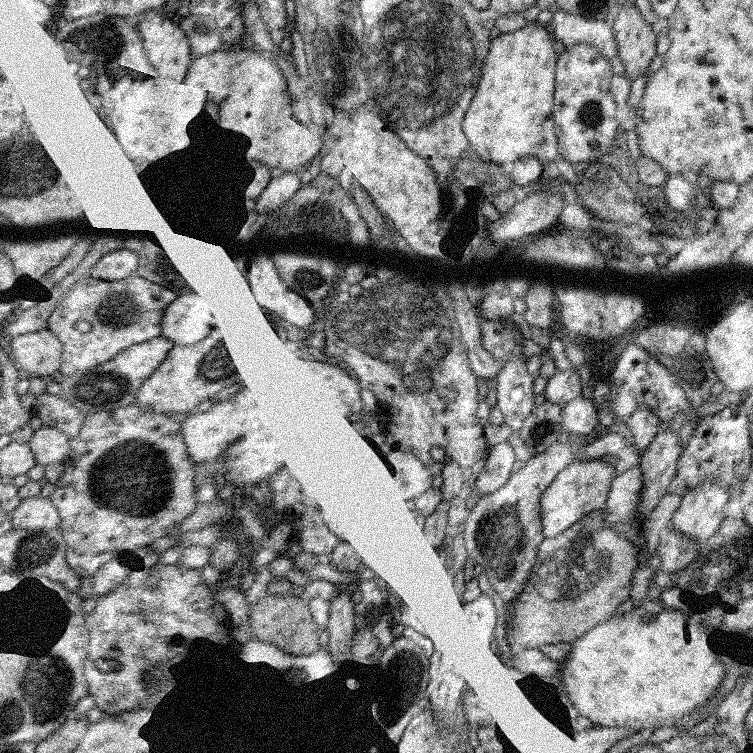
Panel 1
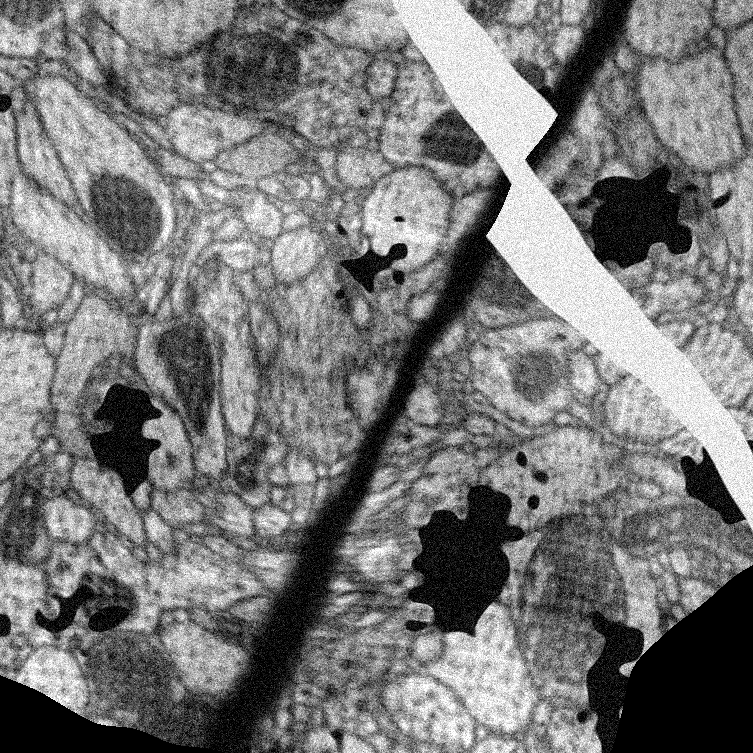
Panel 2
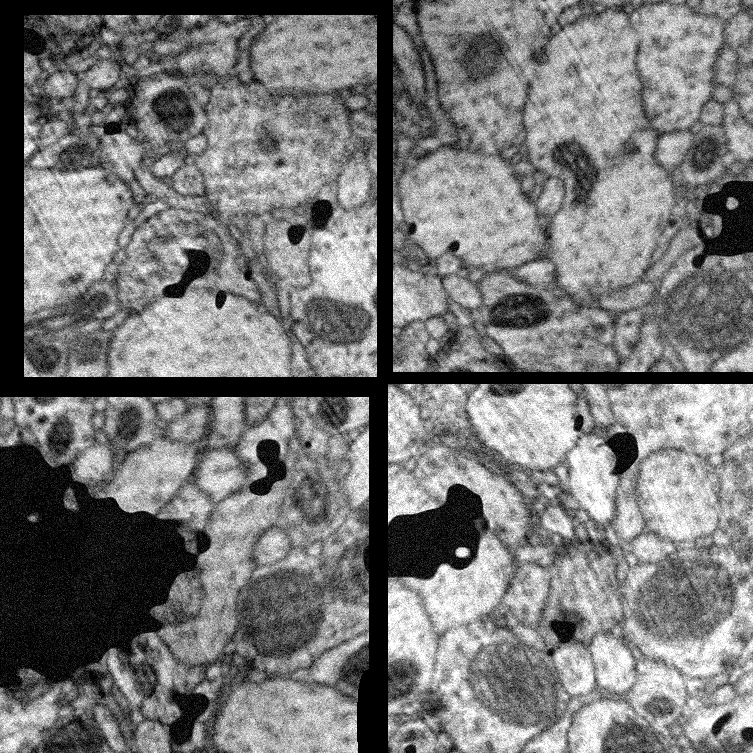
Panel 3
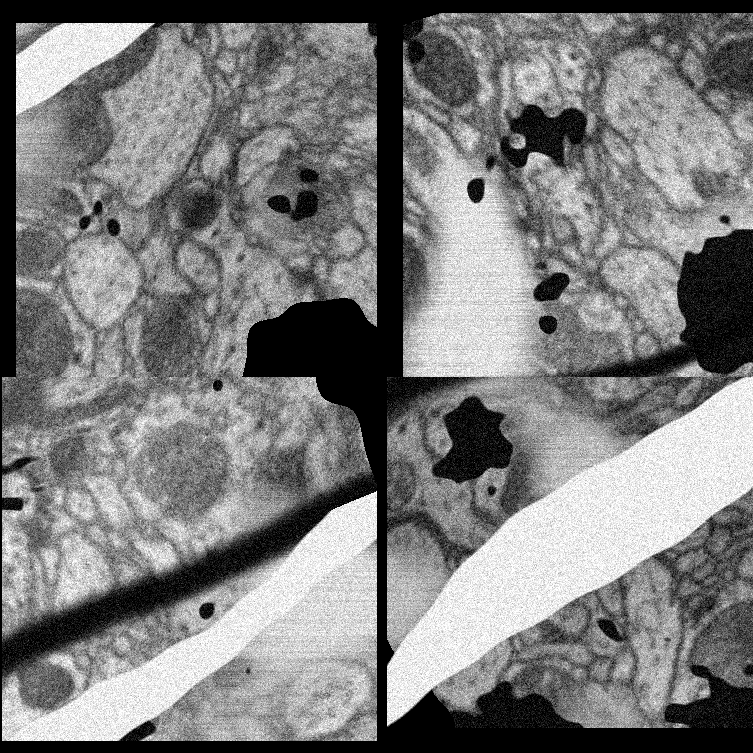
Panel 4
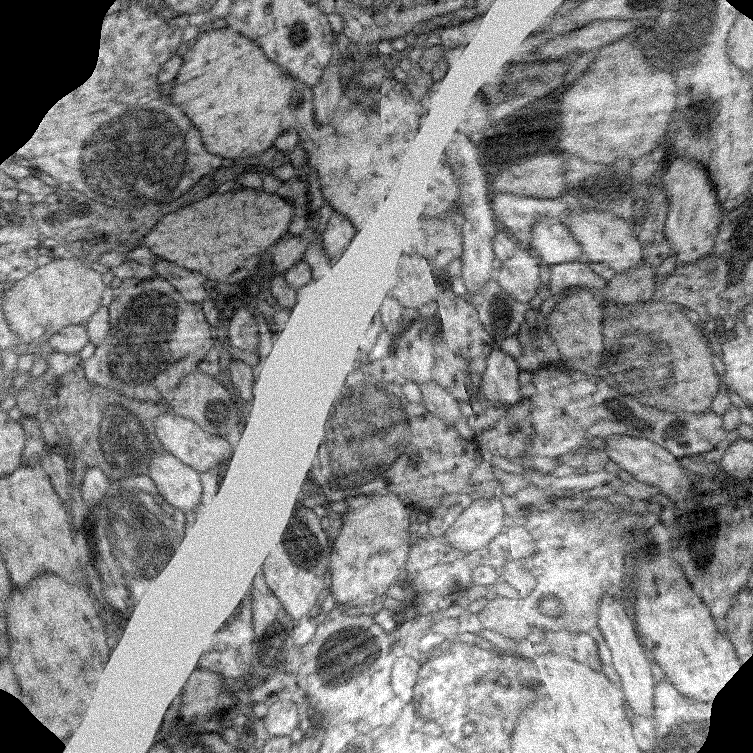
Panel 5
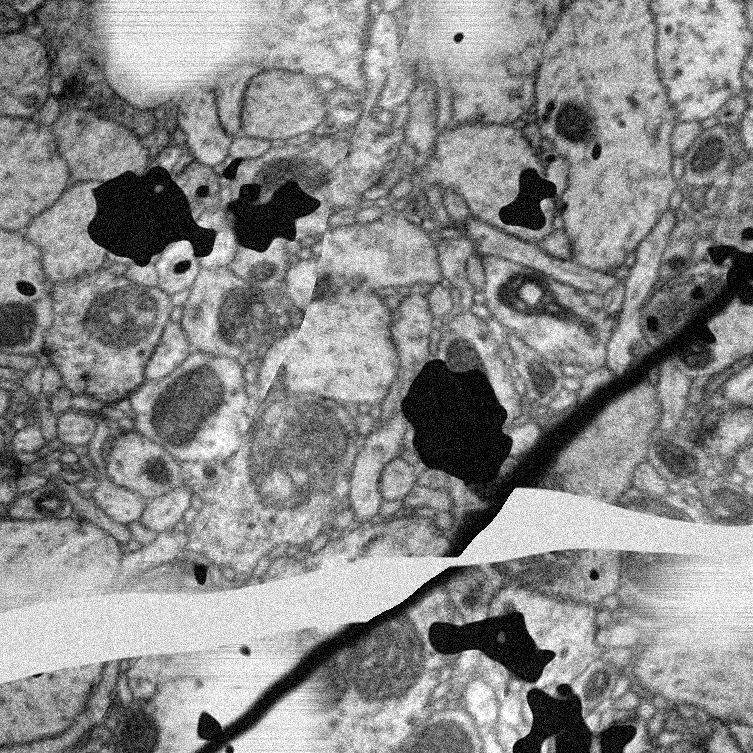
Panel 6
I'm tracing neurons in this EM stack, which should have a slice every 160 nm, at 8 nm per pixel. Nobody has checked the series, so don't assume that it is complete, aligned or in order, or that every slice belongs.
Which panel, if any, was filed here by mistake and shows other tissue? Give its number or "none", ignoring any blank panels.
4

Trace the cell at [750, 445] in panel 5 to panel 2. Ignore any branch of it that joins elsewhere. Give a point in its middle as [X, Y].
[51, 280]

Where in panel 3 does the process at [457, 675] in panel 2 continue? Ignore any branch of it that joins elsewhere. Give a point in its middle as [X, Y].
[584, 106]

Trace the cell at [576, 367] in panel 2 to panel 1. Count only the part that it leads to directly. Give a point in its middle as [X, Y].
[278, 191]

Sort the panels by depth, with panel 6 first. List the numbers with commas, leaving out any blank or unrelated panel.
6, 3, 5, 1, 2

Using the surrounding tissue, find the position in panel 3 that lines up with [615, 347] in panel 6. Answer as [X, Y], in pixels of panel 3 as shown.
[635, 354]

